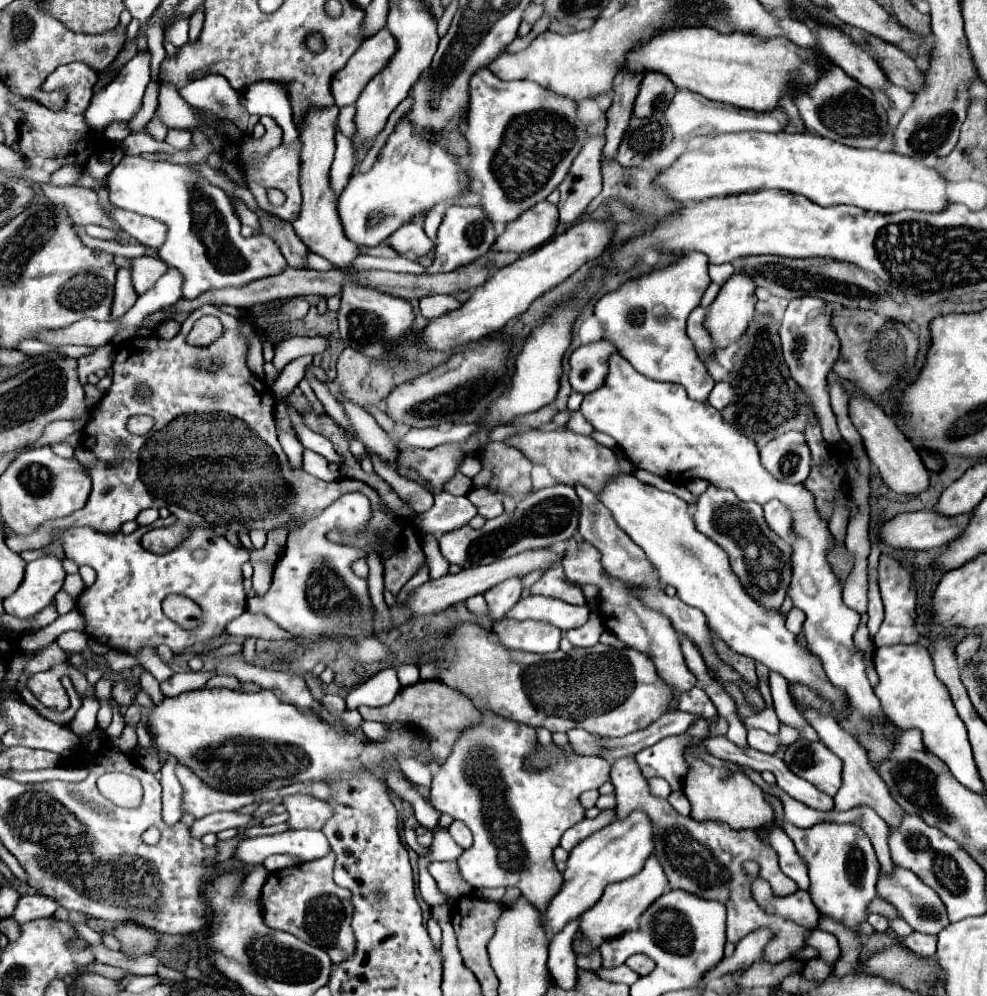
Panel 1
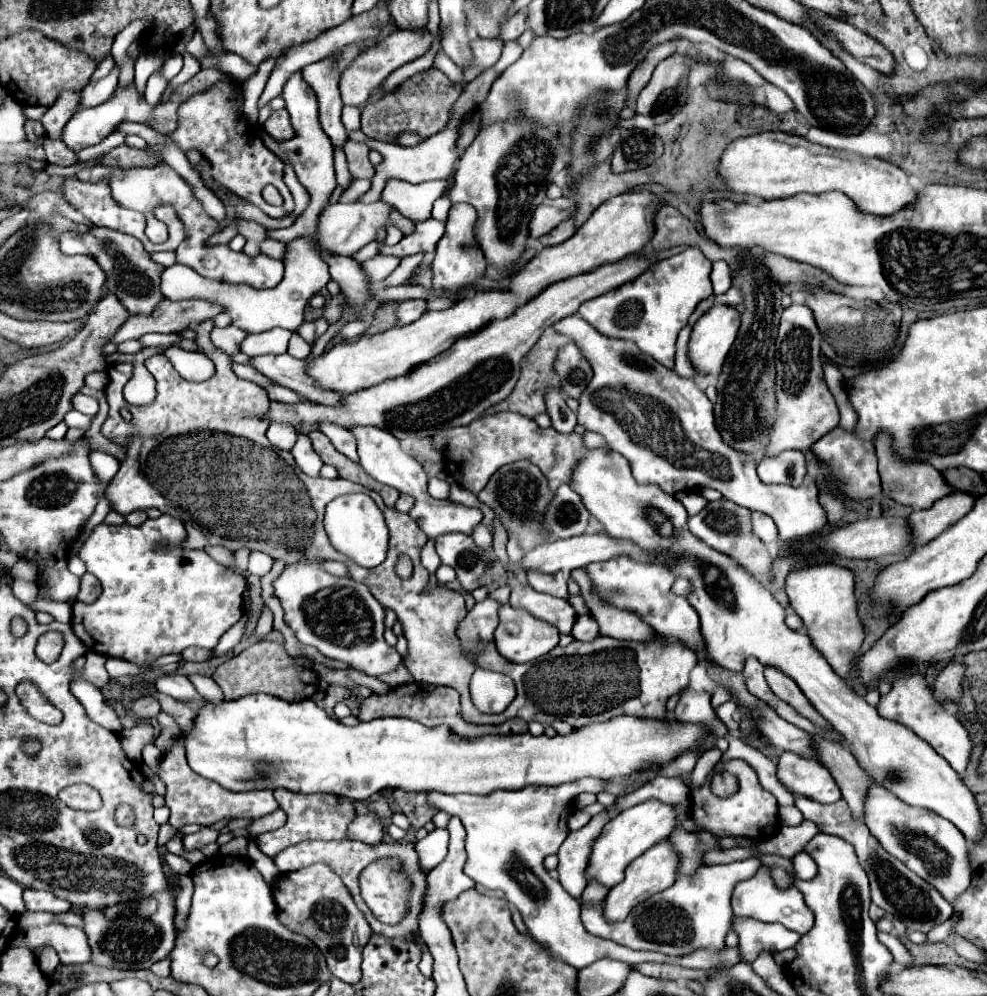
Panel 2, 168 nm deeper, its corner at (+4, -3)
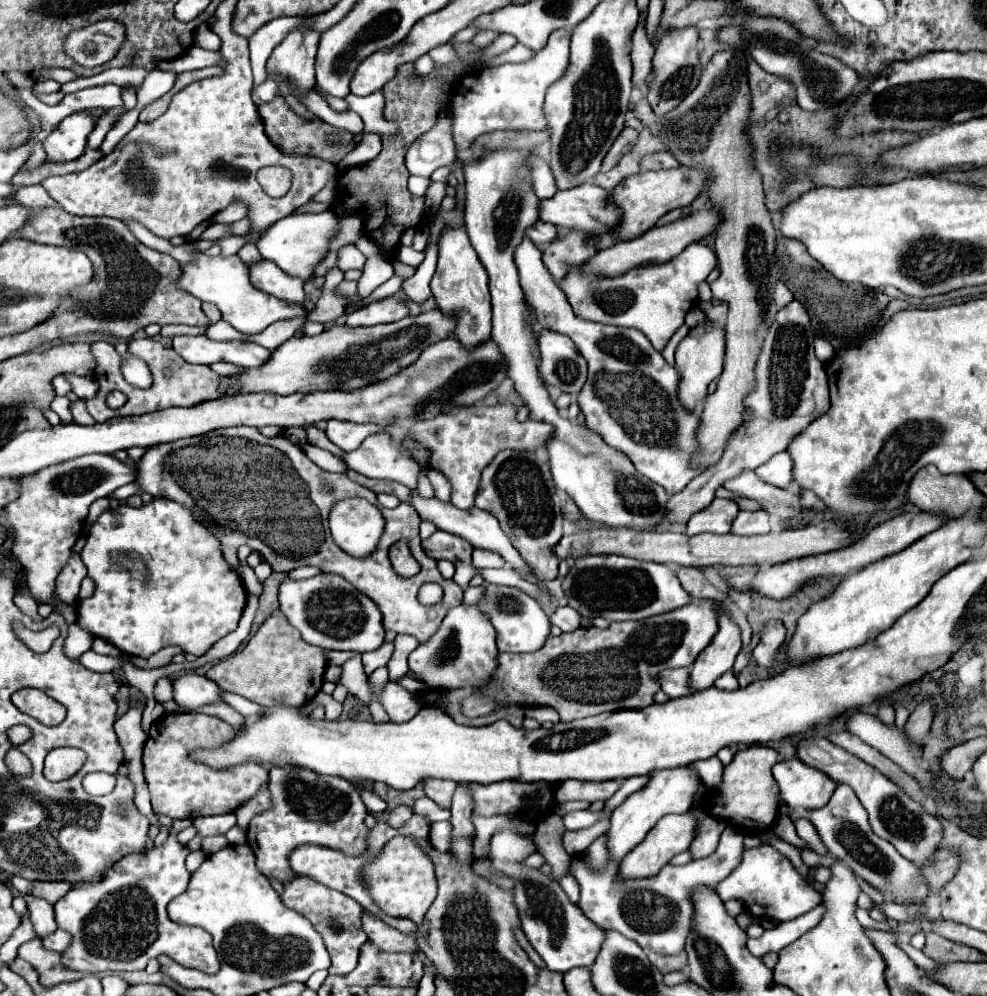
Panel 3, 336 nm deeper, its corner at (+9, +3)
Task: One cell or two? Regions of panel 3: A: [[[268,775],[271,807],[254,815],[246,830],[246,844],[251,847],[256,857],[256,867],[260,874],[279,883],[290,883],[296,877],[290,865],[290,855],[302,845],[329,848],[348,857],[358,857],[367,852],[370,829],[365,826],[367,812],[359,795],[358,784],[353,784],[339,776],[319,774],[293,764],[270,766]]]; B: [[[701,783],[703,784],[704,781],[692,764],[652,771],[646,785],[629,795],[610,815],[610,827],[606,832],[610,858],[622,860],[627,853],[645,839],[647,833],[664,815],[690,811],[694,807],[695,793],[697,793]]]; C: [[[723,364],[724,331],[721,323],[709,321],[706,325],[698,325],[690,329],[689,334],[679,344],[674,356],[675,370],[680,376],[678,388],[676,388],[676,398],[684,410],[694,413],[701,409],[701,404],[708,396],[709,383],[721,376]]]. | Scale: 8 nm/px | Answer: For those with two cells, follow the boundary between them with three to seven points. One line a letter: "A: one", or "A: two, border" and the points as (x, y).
A: one
B: one
C: one

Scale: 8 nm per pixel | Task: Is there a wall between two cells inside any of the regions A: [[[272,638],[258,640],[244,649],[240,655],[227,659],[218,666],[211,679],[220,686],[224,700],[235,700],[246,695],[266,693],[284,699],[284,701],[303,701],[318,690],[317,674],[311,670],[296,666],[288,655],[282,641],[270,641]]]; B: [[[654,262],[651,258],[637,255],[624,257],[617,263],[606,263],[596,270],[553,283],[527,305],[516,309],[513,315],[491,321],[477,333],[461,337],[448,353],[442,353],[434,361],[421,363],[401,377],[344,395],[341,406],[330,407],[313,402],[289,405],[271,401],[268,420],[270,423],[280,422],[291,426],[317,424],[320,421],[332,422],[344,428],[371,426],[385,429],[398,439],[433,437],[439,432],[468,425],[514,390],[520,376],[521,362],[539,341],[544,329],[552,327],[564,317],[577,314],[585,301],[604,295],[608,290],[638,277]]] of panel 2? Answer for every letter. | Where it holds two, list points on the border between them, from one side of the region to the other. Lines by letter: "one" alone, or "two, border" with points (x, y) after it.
A: one
B: one

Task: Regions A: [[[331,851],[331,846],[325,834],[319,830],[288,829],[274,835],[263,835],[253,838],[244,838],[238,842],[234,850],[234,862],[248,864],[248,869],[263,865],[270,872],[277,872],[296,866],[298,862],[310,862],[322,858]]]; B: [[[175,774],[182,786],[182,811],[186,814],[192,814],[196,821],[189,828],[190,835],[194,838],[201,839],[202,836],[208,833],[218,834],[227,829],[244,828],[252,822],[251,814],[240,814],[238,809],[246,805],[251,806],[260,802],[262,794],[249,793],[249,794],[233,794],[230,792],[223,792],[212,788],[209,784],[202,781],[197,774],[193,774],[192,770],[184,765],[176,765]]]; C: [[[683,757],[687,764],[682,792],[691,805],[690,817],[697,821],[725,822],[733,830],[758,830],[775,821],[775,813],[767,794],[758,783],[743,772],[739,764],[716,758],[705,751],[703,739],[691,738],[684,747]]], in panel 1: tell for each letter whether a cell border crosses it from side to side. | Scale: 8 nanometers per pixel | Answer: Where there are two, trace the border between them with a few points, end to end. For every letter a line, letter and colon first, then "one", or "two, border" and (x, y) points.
A: two, border (298, 861), (294, 856), (285, 853), (274, 853), (263, 864)
B: two, border (236, 811), (216, 811), (196, 819)
C: one

